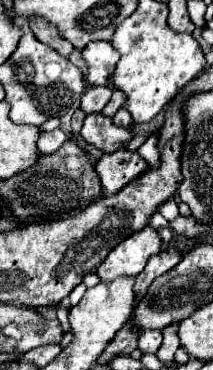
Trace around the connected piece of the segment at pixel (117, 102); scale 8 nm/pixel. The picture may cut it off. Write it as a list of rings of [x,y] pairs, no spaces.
[[[112,88],[114,90],[114,94],[112,94],[112,98],[110,98],[110,102],[104,106],[104,110],[102,110],[102,114],[104,116],[114,116],[122,106],[124,106],[124,102],[126,102],[126,98],[124,98],[124,94],[120,92],[120,90],[116,90],[116,88]]]

